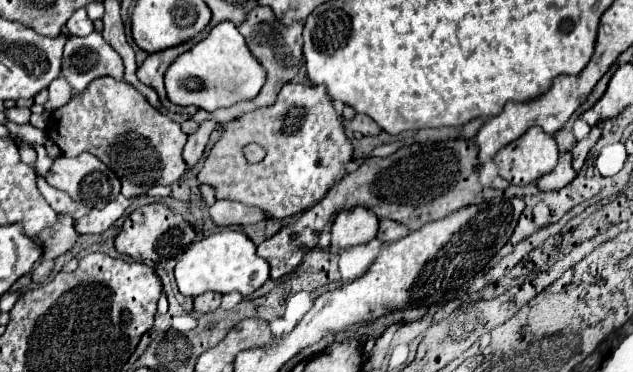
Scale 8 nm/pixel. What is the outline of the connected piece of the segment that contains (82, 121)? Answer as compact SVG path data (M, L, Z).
M110 76L90 82L90 86L84 92L74 94L66 106L54 110L50 114L46 134L60 146L64 156L78 156L82 152L90 152L98 160L102 160L120 178L122 194L126 198L142 196L148 192L148 188L156 184L174 184L186 172L182 148L188 136L180 130L180 124L152 108L148 100L132 84L118 82Z

